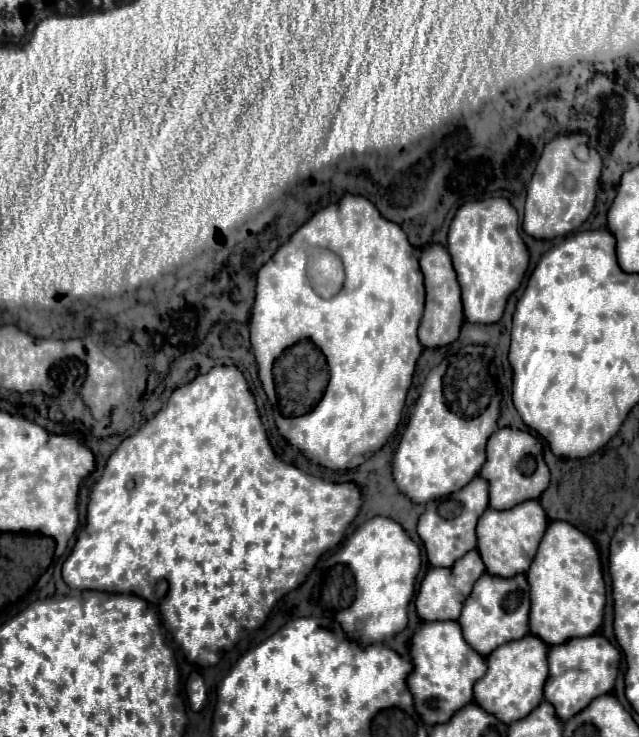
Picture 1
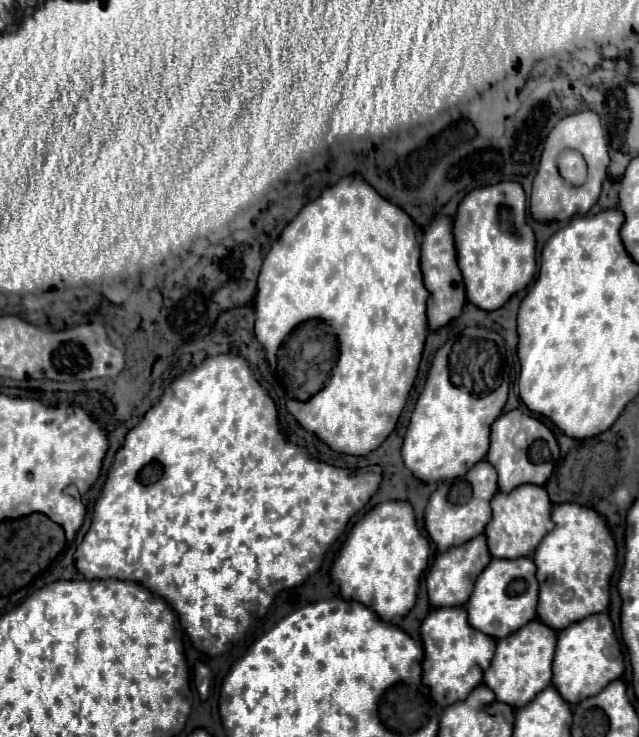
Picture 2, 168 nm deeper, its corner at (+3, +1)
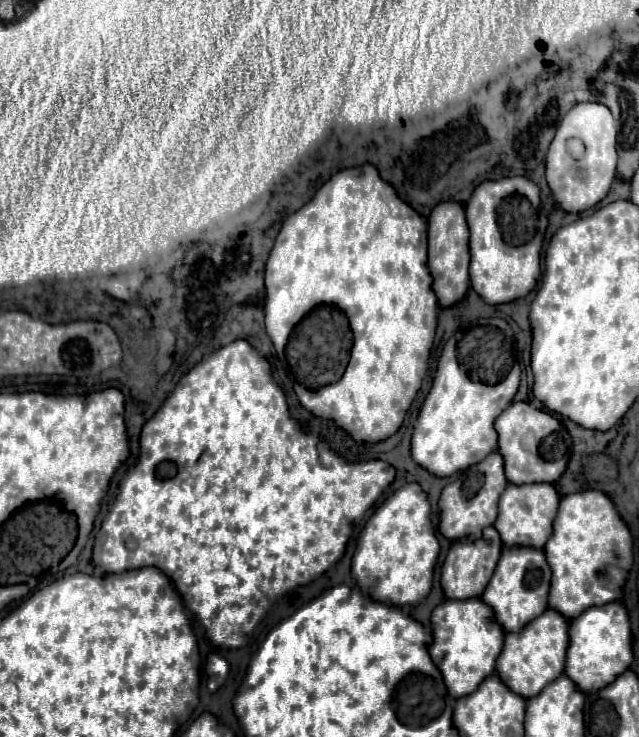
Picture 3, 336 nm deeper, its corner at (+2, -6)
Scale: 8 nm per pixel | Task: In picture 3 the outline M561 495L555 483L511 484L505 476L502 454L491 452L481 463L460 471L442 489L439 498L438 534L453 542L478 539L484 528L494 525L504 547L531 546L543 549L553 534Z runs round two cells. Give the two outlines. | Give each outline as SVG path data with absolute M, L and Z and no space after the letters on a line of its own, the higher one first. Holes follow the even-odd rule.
M491 452L481 463L460 471L442 489L439 498L440 516L438 534L453 542L460 539L478 539L484 528L494 525L499 498L508 486L502 454Z
M508 483L499 498L498 514L494 522L504 547L531 546L543 549L553 534L553 523L560 501L561 495L556 491L555 483Z

